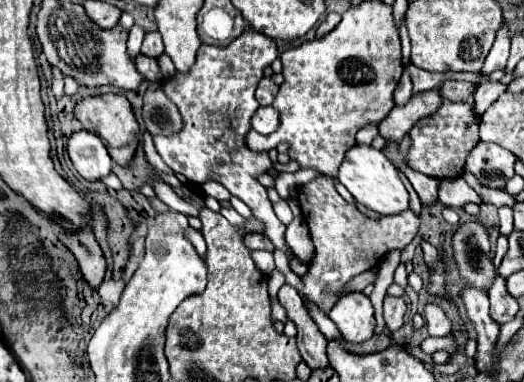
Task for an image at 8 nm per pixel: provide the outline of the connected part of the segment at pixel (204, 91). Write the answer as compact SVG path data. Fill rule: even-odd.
M252 30L238 36L226 48L202 44L190 74L176 74L172 80L162 84L166 96L178 106L184 118L184 128L172 136L154 136L154 146L162 160L190 182L202 184L208 178L216 178L232 196L250 206L252 214L266 224L264 234L276 248L286 250L292 258L294 254L284 242L286 226L276 218L266 188L256 180L258 174L272 168L272 160L268 154L252 152L246 146L246 134L252 128L250 118L260 106L254 98L254 90L262 78L264 66L270 66L274 60L276 44Z

